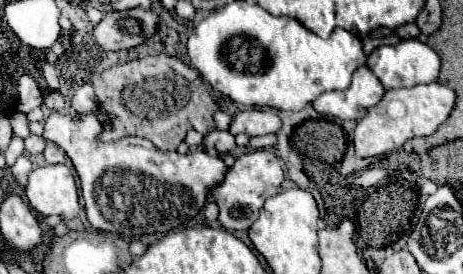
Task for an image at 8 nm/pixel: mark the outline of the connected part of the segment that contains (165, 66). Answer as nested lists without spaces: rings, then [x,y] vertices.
[[[156,54],[116,64],[106,68],[92,86],[96,90],[98,108],[108,114],[108,122],[100,134],[106,142],[124,136],[142,136],[158,150],[176,150],[190,128],[200,134],[214,130],[212,116],[218,112],[218,104],[212,100],[200,72],[178,58]]]

